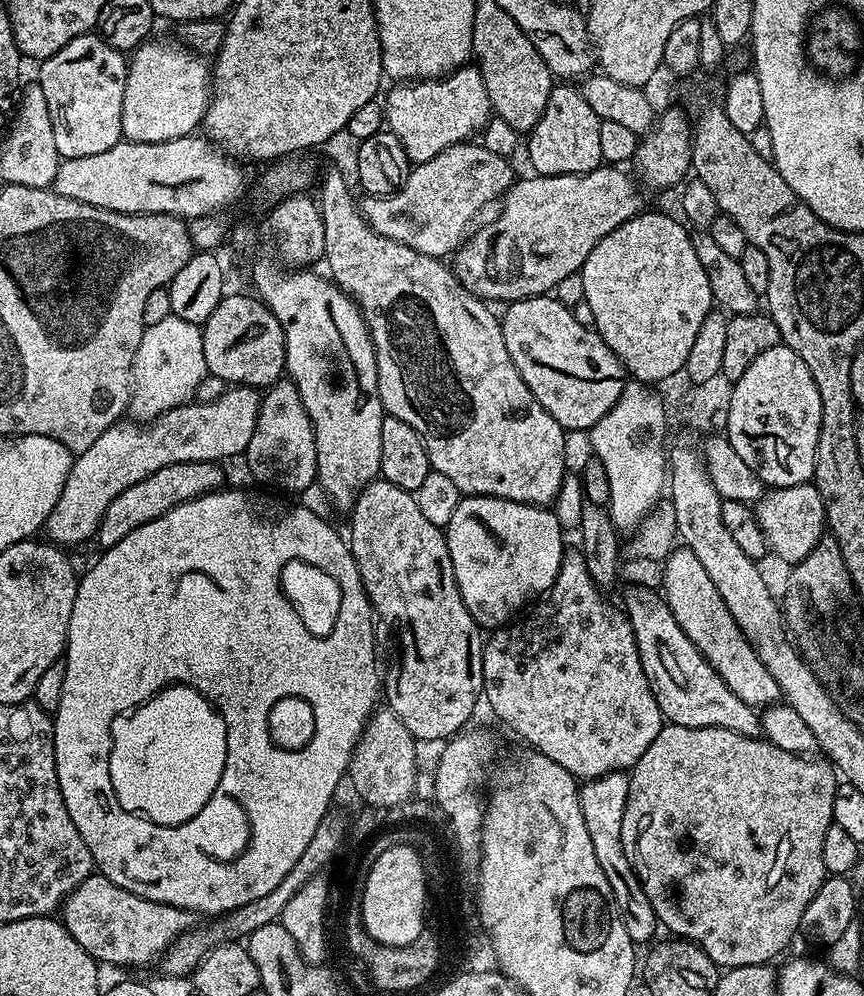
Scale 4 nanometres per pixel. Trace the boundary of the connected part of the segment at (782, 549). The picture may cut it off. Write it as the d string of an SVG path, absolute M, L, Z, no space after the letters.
M809 482L798 486L785 488L772 488L765 491L764 495L754 505L756 521L766 534L771 555L785 560L788 566L802 562L818 546L818 542L826 536L826 513L824 499L816 489L815 483Z

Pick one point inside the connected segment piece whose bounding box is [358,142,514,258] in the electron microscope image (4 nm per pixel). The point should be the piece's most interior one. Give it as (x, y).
(433, 212)

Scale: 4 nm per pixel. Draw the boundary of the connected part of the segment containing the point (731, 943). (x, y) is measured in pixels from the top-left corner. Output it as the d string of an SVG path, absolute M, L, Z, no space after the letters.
M665 723L658 738L646 746L646 754L642 754L630 770L626 814L622 814L622 846L626 850L626 858L630 858L630 866L636 869L636 877L640 879L646 898L650 898L650 906L654 906L657 921L663 927L665 924L673 937L697 944L721 970L775 961L775 956L786 951L788 943L798 936L802 914L806 914L810 898L818 894L826 879L822 842L826 838L826 830L830 830L832 825L838 776L827 759L816 759L795 756L760 736L747 736L721 728L691 728Z

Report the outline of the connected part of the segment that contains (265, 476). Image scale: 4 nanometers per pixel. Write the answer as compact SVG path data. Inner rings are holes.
M277 380L261 395L254 438L250 438L250 446L245 452L244 460L258 481L278 490L299 494L317 481L314 430L310 418L304 413L302 398L291 380Z

